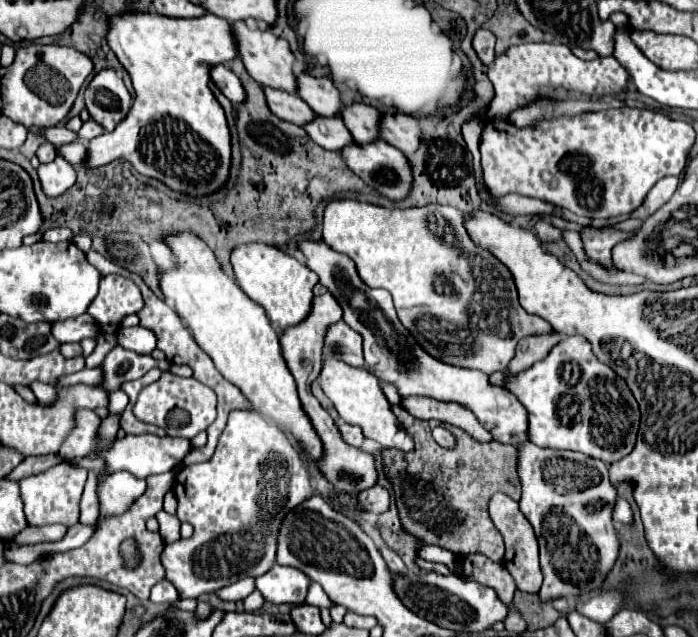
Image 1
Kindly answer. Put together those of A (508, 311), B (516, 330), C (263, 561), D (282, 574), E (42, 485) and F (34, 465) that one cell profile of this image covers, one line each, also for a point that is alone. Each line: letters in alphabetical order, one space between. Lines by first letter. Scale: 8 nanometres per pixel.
A B
C
D
E
F

